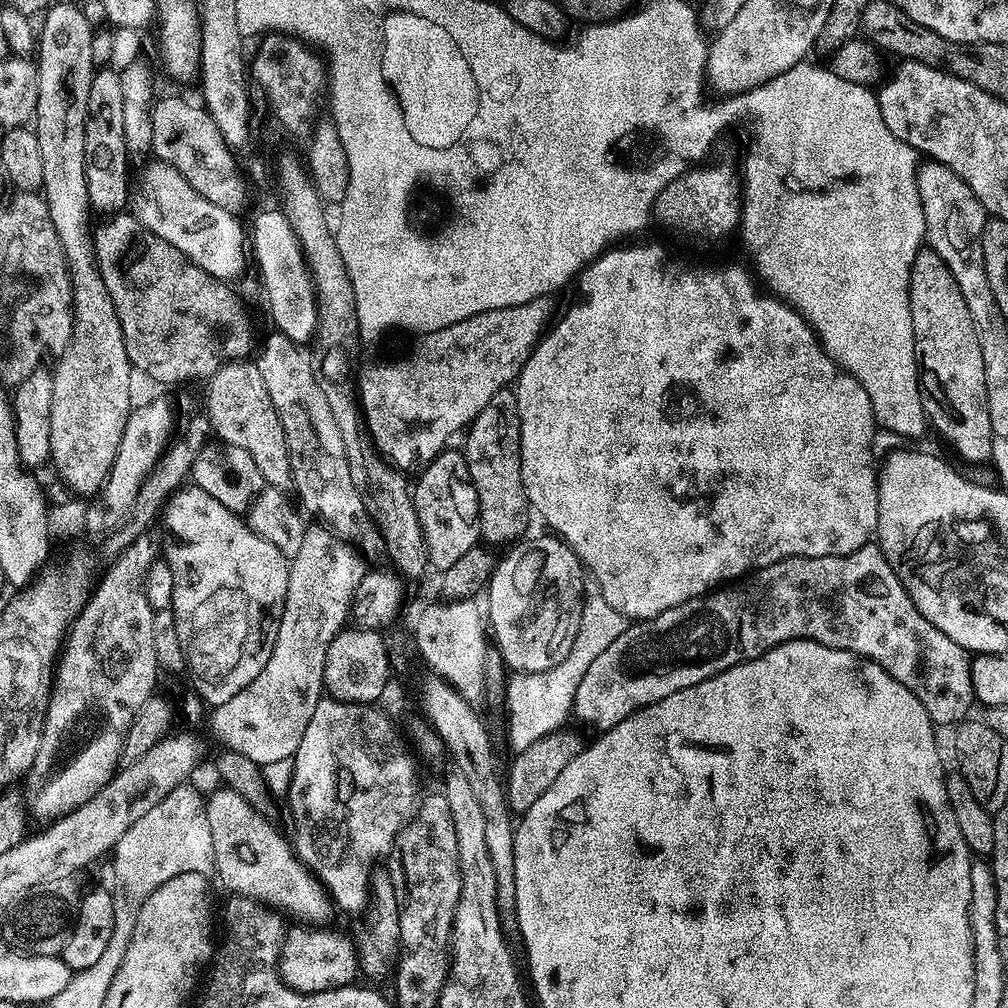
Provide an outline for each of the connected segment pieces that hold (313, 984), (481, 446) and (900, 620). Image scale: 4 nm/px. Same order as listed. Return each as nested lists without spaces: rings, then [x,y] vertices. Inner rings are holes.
[[[320,926],[296,928],[287,933],[280,946],[278,971],[280,979],[295,992],[325,992],[331,988],[346,988],[353,983],[356,971],[361,971],[357,945],[336,932],[323,932]]]
[[[508,390],[494,394],[468,425],[464,438],[462,455],[468,468],[467,479],[472,481],[478,498],[481,537],[492,546],[517,541],[525,535],[530,505],[520,473],[520,419],[515,395]]]
[[[869,542],[845,556],[791,556],[788,560],[774,562],[765,568],[755,569],[751,574],[729,583],[727,586],[721,586],[709,592],[706,596],[699,596],[693,600],[682,602],[678,606],[658,614],[653,620],[629,623],[628,629],[622,634],[618,634],[618,638],[614,638],[614,642],[610,642],[610,646],[606,646],[606,650],[602,650],[602,654],[598,654],[598,658],[594,658],[594,662],[590,662],[590,670],[586,670],[582,682],[578,682],[578,690],[571,693],[570,708],[574,716],[576,712],[577,718],[582,723],[589,724],[590,727],[596,728],[595,730],[613,728],[618,726],[618,722],[622,722],[638,709],[650,706],[662,698],[670,698],[670,694],[674,694],[678,690],[686,690],[686,686],[694,686],[730,666],[742,663],[744,660],[758,658],[762,654],[766,654],[766,650],[784,644],[788,640],[813,640],[822,646],[845,648],[847,652],[854,652],[857,656],[862,656],[866,660],[873,660],[878,666],[882,666],[882,670],[886,670],[886,674],[890,674],[890,678],[902,682],[902,686],[906,686],[906,690],[910,690],[914,694],[914,698],[918,698],[918,702],[922,702],[922,706],[926,706],[926,714],[932,719],[933,725],[959,725],[969,715],[968,707],[974,704],[972,660],[969,653],[965,652],[962,646],[958,646],[958,642],[954,642],[949,636],[942,634],[942,630],[938,630],[938,626],[931,624],[920,613],[908,591],[904,589],[902,582],[896,577],[896,572],[890,566],[890,562],[886,562],[884,553],[880,551],[875,543]]]

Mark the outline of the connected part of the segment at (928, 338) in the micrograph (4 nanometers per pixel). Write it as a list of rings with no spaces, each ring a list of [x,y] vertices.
[[[921,250],[916,255],[916,261],[912,267],[910,276],[910,286],[908,287],[910,294],[910,318],[914,322],[914,350],[916,351],[916,367],[920,369],[920,387],[923,395],[926,397],[927,403],[931,405],[927,409],[926,416],[936,427],[936,432],[961,456],[964,460],[969,460],[972,464],[980,464],[989,459],[992,455],[992,427],[990,426],[990,410],[986,402],[986,366],[982,366],[982,350],[978,346],[978,334],[974,334],[974,322],[970,322],[970,310],[966,310],[966,301],[962,299],[962,290],[958,290],[958,282],[954,282],[954,276],[950,274],[950,270],[946,270],[946,262],[942,262],[942,258],[938,258],[938,254],[931,250]]]

